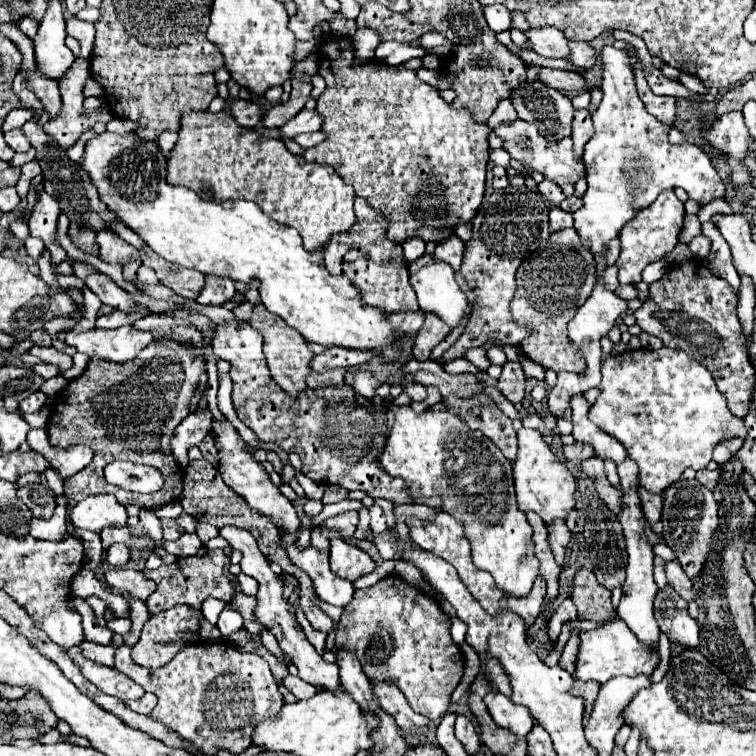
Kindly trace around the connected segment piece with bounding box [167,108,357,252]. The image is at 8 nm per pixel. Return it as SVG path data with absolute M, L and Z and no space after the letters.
M191 108L183 110L179 140L169 154L167 168L169 168L167 170L169 184L183 184L183 186L199 192L199 196L203 196L207 200L243 198L243 200L257 202L267 216L275 218L281 224L293 226L301 234L303 246L309 252L325 248L333 234L347 232L357 222L357 218L353 214L355 192L349 184L345 184L339 178L339 174L331 166L303 162L301 156L293 156L285 148L283 140L271 140L271 138L259 136L255 130L241 128L229 112L213 114L213 112L193 112Z

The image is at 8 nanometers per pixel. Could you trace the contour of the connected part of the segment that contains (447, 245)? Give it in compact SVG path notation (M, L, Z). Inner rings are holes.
M457 236L443 242L443 246L437 246L435 254L433 254L435 262L445 262L455 272L459 272L459 268L461 268L461 258L463 258L463 242Z

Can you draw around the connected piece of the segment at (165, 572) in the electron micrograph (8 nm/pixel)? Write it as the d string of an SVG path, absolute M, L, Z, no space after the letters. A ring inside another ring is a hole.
M199 548L199 552L195 556L189 556L189 582L187 582L187 568L185 568L185 564L183 564L183 568L181 568L181 564L175 562L175 564L163 564L157 570L143 570L143 574L157 584L157 590L145 602L149 612L157 614L157 612L163 612L163 610L173 608L178 604L201 610L201 604L209 596L229 604L235 592L233 592L233 586L231 586L229 578L223 574L223 564L225 564L223 550Z

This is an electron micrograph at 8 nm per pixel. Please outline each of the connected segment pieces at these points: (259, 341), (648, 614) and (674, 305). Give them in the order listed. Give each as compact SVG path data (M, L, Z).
M233 318L227 324L213 324L213 336L213 354L231 364L235 412L259 440L273 442L285 452L297 452L303 460L301 472L319 484L365 490L371 498L385 498L393 504L411 502L403 480L389 476L377 466L377 456L385 444L387 418L373 402L355 394L347 384L307 390L295 402L273 382L263 356L263 336L257 328Z
M627 458L627 462L617 466L619 478L621 478L621 486L623 486L623 500L625 500L625 510L619 514L619 522L623 526L623 534L625 534L625 544L627 544L627 580L623 586L623 596L621 602L617 606L617 616L629 626L629 630L637 636L637 640L641 640L643 644L651 646L653 650L659 644L659 636L661 630L657 626L657 620L653 616L653 600L657 594L657 586L653 582L653 546L645 540L643 534L643 512L639 506L639 496L637 496L637 466L635 462L631 462Z
M687 260L671 266L665 276L649 284L649 298L633 312L637 326L661 338L665 346L685 350L713 374L719 392L727 398L729 410L743 418L755 384L755 368L749 362L745 334L737 318L737 296L727 280L715 276L705 264Z

